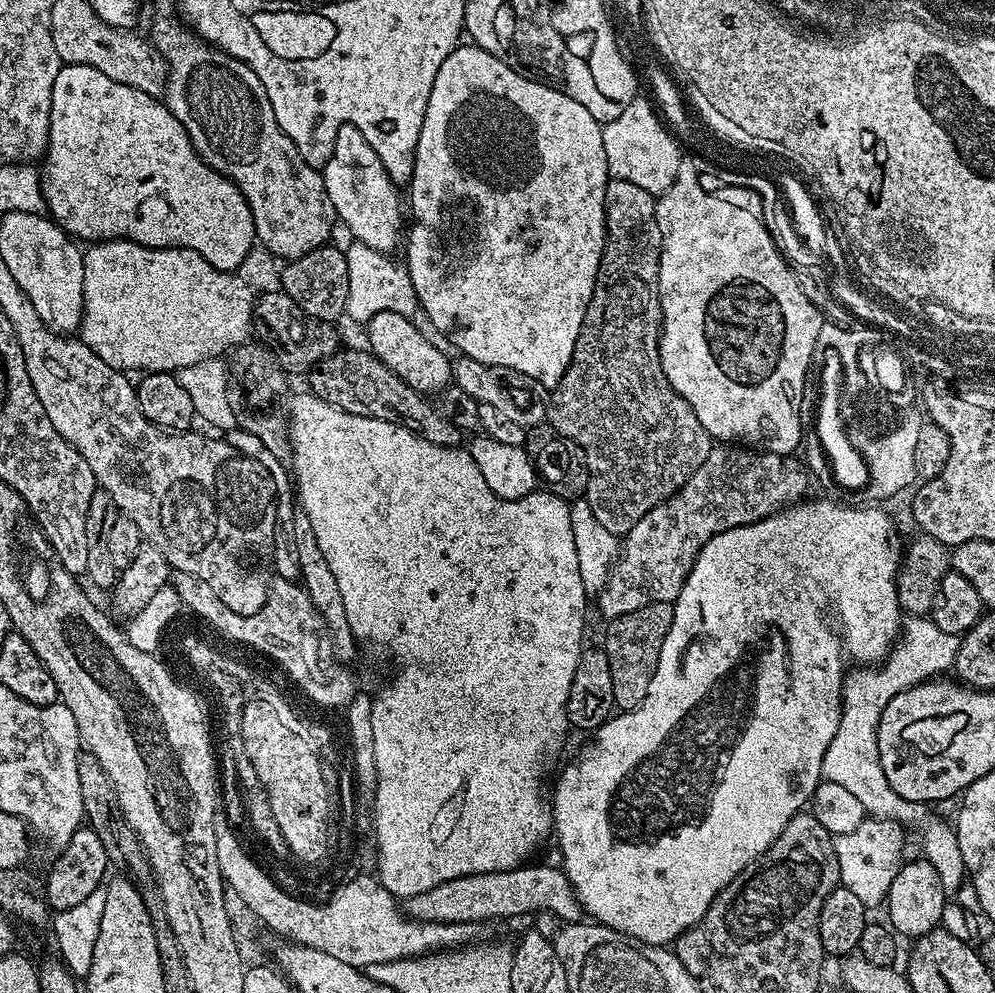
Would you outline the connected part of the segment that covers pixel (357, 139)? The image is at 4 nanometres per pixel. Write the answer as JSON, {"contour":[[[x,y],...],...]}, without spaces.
{"contour":[[[343,124],[343,126],[341,126],[341,128],[338,130],[338,138],[336,139],[336,145],[334,146],[334,154],[330,156],[330,162],[326,162],[326,166],[322,170],[322,175],[324,178],[324,185],[326,186],[326,194],[330,198],[330,202],[336,211],[336,219],[341,225],[344,223],[345,226],[352,231],[351,239],[353,241],[360,241],[366,246],[372,247],[376,251],[387,254],[395,253],[394,250],[399,246],[399,244],[401,247],[402,232],[400,236],[400,227],[403,226],[404,222],[400,218],[400,196],[398,193],[396,193],[399,191],[397,185],[393,184],[391,178],[389,178],[386,174],[386,166],[382,162],[382,158],[378,158],[378,154],[374,150],[374,146],[370,146],[370,142],[366,142],[366,138],[362,134],[362,130],[358,130],[353,124]]]}

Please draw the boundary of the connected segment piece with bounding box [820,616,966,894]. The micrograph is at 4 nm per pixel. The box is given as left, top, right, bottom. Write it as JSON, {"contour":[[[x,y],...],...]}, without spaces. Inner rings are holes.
{"contour":[[[908,616],[903,621],[896,643],[879,666],[860,666],[864,668],[843,677],[842,718],[838,722],[838,734],[834,734],[830,747],[826,749],[826,758],[822,758],[820,771],[823,779],[850,790],[850,794],[862,802],[869,817],[892,820],[908,830],[913,828],[924,843],[923,855],[930,866],[938,870],[944,891],[948,894],[955,894],[966,882],[956,829],[947,819],[934,816],[929,805],[910,802],[894,794],[894,786],[886,782],[886,770],[882,770],[878,754],[878,722],[882,718],[882,710],[890,706],[890,698],[898,698],[898,694],[947,673],[944,671],[947,668],[949,671],[956,663],[960,642],[961,637],[946,634],[946,630],[938,630],[931,618]]]}

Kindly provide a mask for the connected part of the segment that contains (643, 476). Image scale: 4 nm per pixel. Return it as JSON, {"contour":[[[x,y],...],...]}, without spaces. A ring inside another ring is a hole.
{"contour":[[[609,179],[606,186],[606,238],[594,294],[591,302],[588,303],[586,318],[578,334],[572,361],[566,374],[560,379],[558,391],[555,393],[557,394],[556,401],[547,405],[546,420],[548,424],[552,423],[551,431],[557,436],[564,437],[565,440],[573,440],[584,451],[584,461],[588,464],[588,491],[586,493],[588,505],[594,518],[598,518],[598,522],[602,522],[602,526],[606,526],[606,530],[610,530],[610,534],[617,538],[623,538],[635,526],[638,518],[642,518],[647,512],[663,504],[669,496],[673,496],[692,477],[694,470],[698,470],[698,466],[706,462],[706,454],[710,454],[710,450],[714,447],[712,435],[708,433],[706,426],[702,426],[702,422],[698,422],[698,414],[694,414],[690,402],[686,402],[686,398],[677,394],[662,370],[660,330],[664,327],[664,319],[660,301],[660,255],[664,243],[662,242],[662,230],[658,226],[656,217],[656,201],[657,197],[653,193],[642,190],[642,186],[634,186],[634,182]]]}

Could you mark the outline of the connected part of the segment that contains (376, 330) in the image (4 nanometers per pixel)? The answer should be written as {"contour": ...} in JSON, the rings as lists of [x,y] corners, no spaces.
{"contour":[[[386,311],[372,317],[364,330],[367,330],[369,351],[387,366],[394,370],[412,389],[425,395],[441,393],[452,380],[452,362],[436,346],[434,346],[413,323],[411,317]]]}

